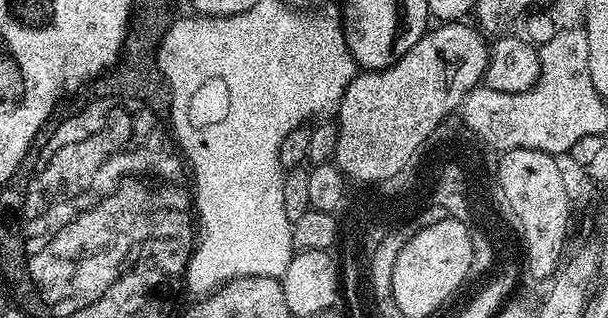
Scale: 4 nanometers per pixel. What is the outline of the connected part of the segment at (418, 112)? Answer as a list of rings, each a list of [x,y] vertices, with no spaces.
[[[460,20],[436,25],[436,30],[435,27],[428,29],[427,33],[421,35],[417,40],[417,44],[413,44],[413,48],[409,48],[409,52],[405,52],[405,56],[401,56],[401,60],[394,62],[388,70],[368,70],[355,75],[355,78],[345,90],[344,98],[337,107],[337,115],[339,114],[339,118],[337,117],[337,125],[339,131],[337,132],[337,148],[335,149],[334,157],[336,163],[345,164],[347,170],[352,175],[355,174],[360,178],[384,178],[388,174],[395,174],[396,171],[399,171],[399,166],[403,166],[403,162],[408,161],[411,151],[415,149],[415,146],[419,142],[422,142],[423,136],[427,134],[428,130],[431,130],[432,126],[435,126],[435,122],[442,117],[442,113],[446,113],[448,107],[454,106],[455,102],[459,101],[460,94],[468,86],[471,86],[471,82],[474,82],[475,78],[479,78],[481,75],[487,73],[487,60],[489,57],[488,39],[474,25],[471,25],[471,27],[466,26],[467,24],[466,21]]]

